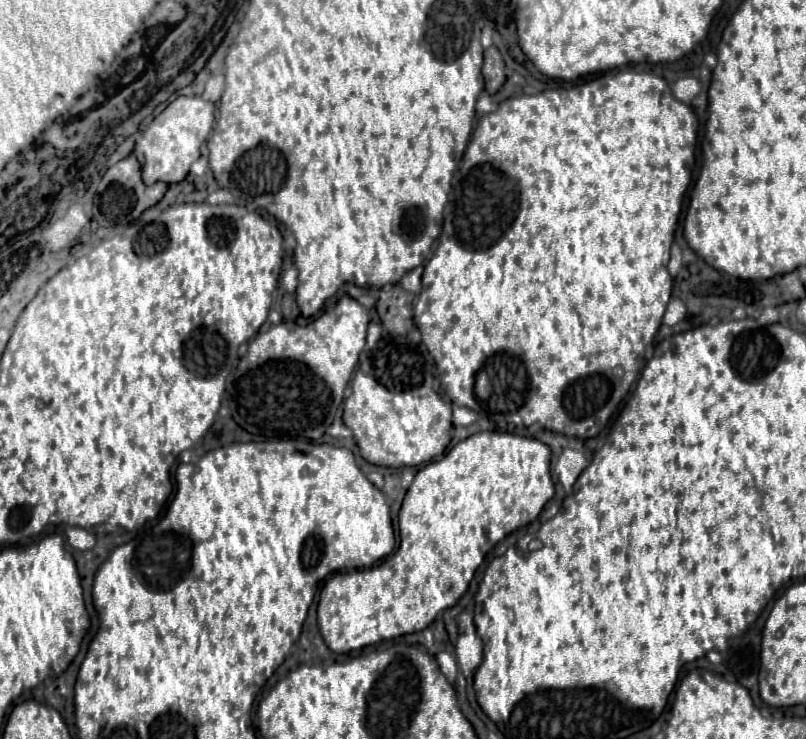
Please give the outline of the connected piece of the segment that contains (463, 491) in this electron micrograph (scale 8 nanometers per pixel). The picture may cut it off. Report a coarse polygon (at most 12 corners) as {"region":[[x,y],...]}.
{"region":[[479,431],[419,469],[399,549],[335,573],[349,653],[429,627],[553,497],[549,447]]}

